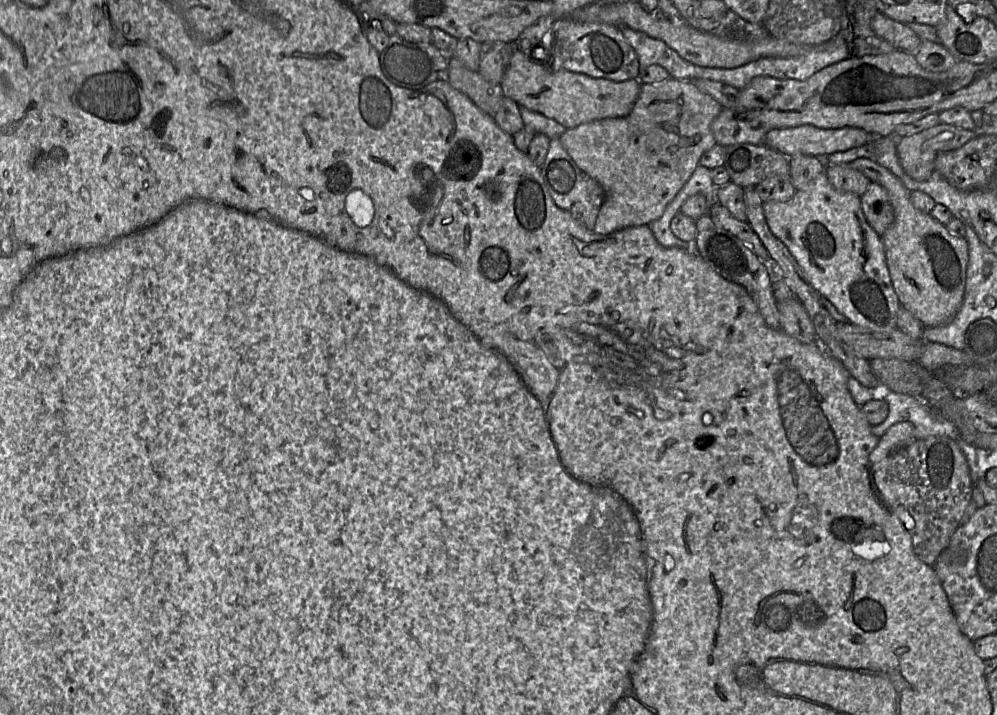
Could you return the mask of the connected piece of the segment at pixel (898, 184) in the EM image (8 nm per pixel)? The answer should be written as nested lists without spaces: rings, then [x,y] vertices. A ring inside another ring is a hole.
[[[858,158],[848,165],[865,174],[872,182],[881,185],[890,197],[895,220],[882,235],[882,241],[891,281],[901,306],[922,321],[926,327],[936,327],[948,323],[956,315],[964,300],[969,261],[969,247],[966,238],[953,235],[946,225],[938,222],[931,214],[916,209],[911,202],[912,191],[904,185],[899,177],[873,158]]]

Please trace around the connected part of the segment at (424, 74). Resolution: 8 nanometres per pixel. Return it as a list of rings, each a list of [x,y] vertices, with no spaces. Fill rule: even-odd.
[[[398,35],[389,37],[386,48],[379,53],[381,70],[394,85],[407,89],[420,89],[428,84],[445,78],[449,65],[448,53],[441,52],[432,43],[415,44]]]

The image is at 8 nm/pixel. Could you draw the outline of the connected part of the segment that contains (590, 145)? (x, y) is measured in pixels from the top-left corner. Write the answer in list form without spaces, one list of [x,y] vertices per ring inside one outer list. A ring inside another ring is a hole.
[[[669,77],[661,82],[641,84],[639,96],[627,116],[621,118],[604,118],[581,124],[575,128],[566,129],[565,132],[559,136],[561,145],[576,165],[584,173],[596,180],[604,191],[604,200],[599,209],[593,231],[596,234],[608,234],[627,227],[648,225],[651,221],[660,218],[667,205],[685,185],[697,166],[700,165],[699,161],[701,156],[716,144],[711,131],[711,123],[722,109],[723,107],[714,98],[701,92],[692,81]]]

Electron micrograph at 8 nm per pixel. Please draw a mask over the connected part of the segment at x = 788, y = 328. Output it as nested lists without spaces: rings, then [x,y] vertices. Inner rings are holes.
[[[793,297],[778,302],[777,309],[780,315],[781,329],[791,337],[802,343],[816,342],[814,323],[801,301]]]

